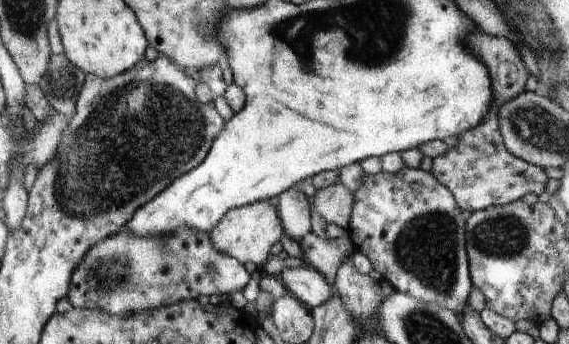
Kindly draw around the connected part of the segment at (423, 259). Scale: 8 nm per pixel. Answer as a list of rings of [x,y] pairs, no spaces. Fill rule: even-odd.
[[[404,166],[399,175],[395,173],[381,172],[377,175],[365,175],[362,186],[354,193],[354,205],[350,223],[346,229],[356,252],[365,254],[370,260],[372,268],[382,274],[382,279],[387,279],[396,291],[407,292],[412,297],[424,302],[436,302],[438,305],[449,309],[451,312],[459,315],[466,307],[470,292],[472,291],[473,279],[469,279],[470,261],[467,261],[467,253],[465,253],[465,217],[459,209],[457,199],[450,193],[446,186],[443,186],[432,173],[427,173],[423,169],[414,169]]]

